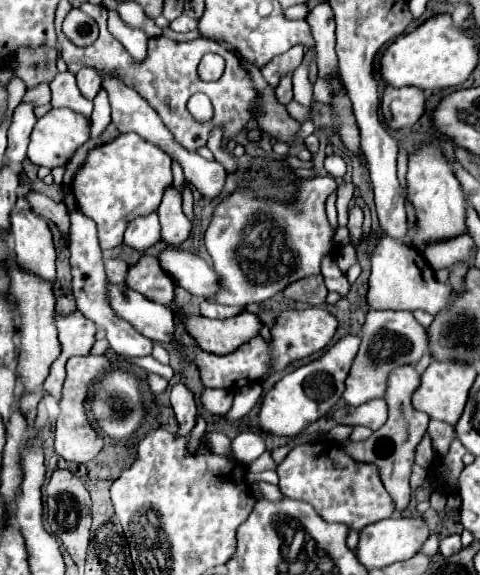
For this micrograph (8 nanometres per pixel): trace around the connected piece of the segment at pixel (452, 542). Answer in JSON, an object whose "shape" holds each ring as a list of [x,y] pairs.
{"shape":[[[454,534],[454,536],[446,536],[440,540],[440,554],[442,556],[452,556],[456,552],[462,550],[462,542],[460,542],[460,536]]]}

